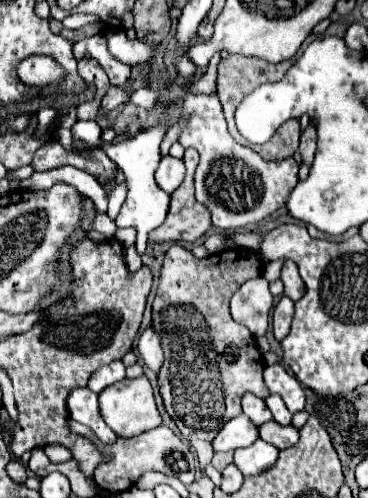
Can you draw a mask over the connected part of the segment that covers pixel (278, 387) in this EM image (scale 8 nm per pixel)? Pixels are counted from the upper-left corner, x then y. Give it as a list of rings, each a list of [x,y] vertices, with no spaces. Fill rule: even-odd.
[[[280,363],[268,365],[268,367],[264,369],[264,383],[266,383],[266,387],[270,389],[270,393],[278,393],[278,395],[284,399],[286,407],[288,407],[292,413],[304,409],[306,397],[304,397],[302,385],[298,383],[296,377],[288,375],[286,369],[284,369]]]

